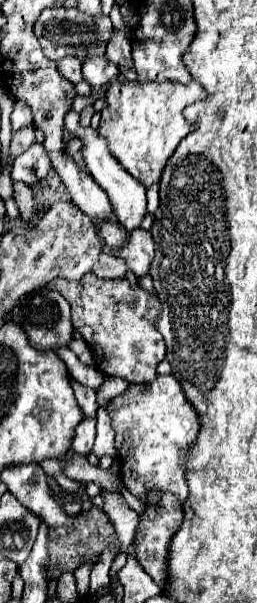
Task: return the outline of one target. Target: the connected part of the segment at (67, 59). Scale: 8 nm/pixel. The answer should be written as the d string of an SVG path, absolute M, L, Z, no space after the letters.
M63 56L61 60L57 60L57 70L73 84L81 80L81 60L77 56Z

